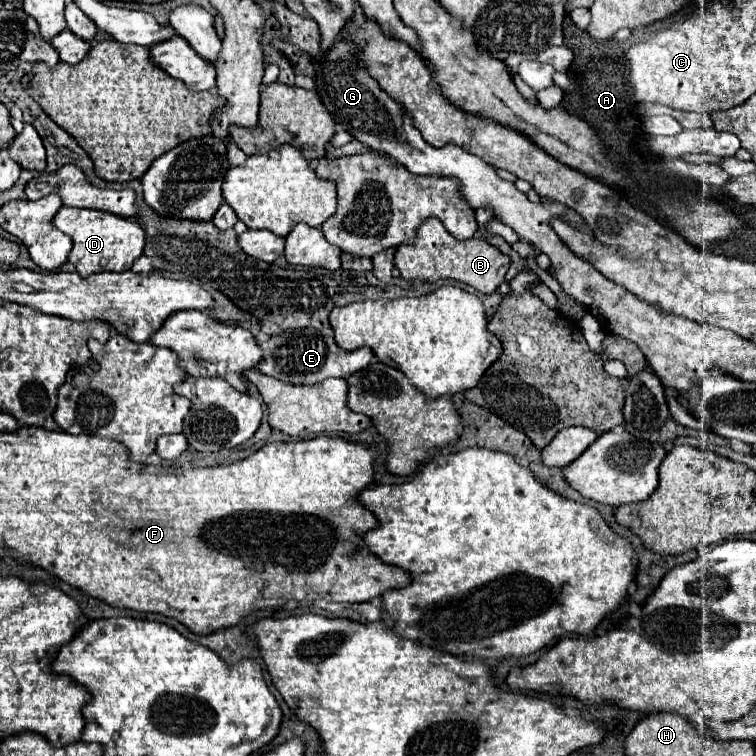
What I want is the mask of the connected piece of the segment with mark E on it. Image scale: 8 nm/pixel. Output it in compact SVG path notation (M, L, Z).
M312 327L272 335L268 341L260 341L258 345L264 355L262 361L256 365L256 369L268 377L274 377L290 385L314 385L322 383L328 377L346 377L350 373L364 369L372 359L372 351L368 347L356 351L344 351L336 345L334 337L322 335Z

